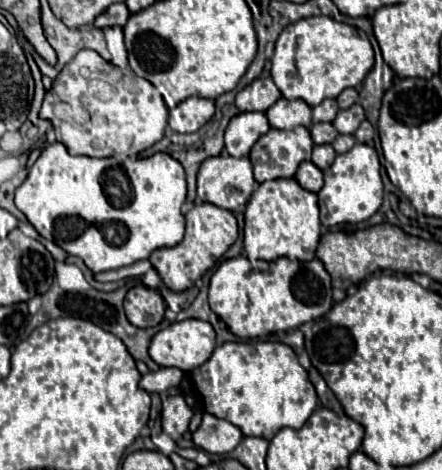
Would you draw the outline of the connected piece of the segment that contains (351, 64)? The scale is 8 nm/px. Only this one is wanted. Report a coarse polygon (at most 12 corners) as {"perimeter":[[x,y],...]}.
{"perimeter":[[329,16],[287,26],[271,78],[311,108],[373,68],[367,34]]}

